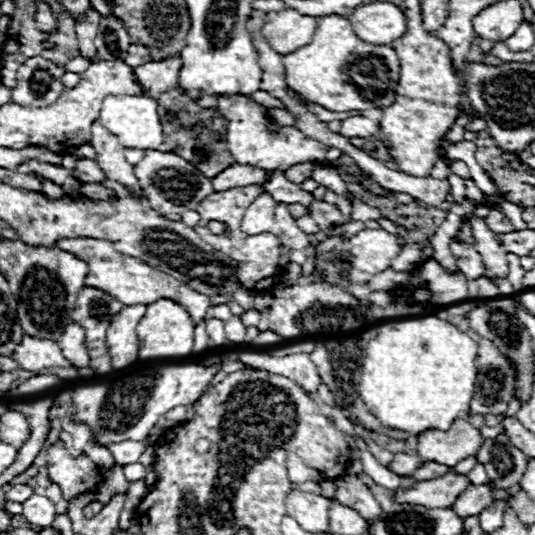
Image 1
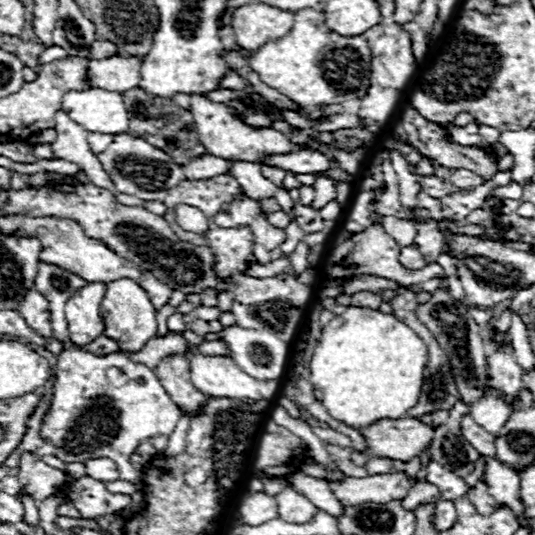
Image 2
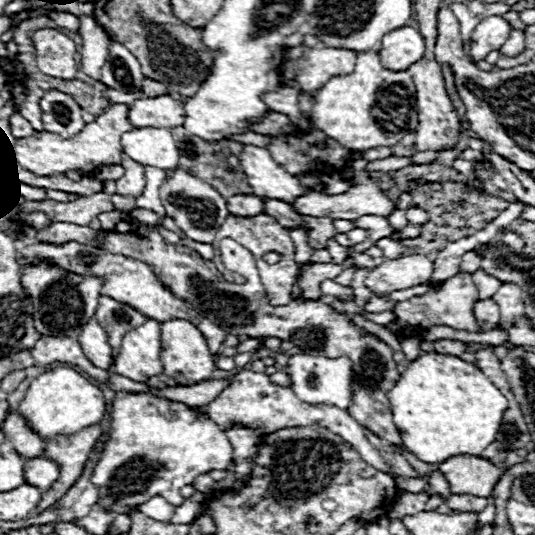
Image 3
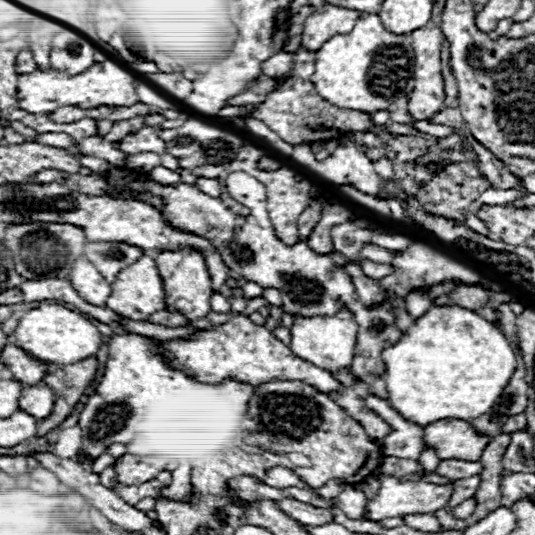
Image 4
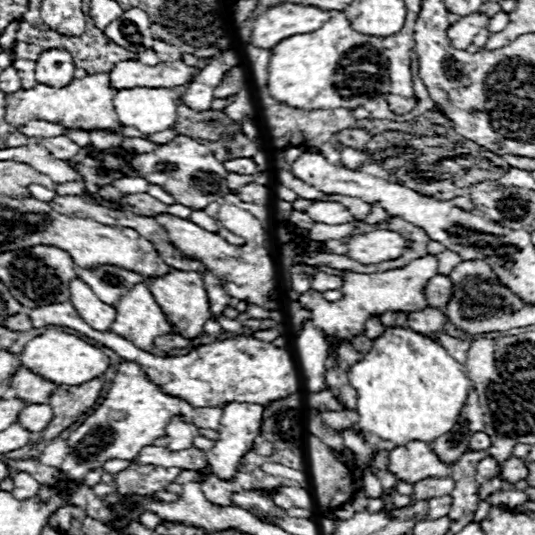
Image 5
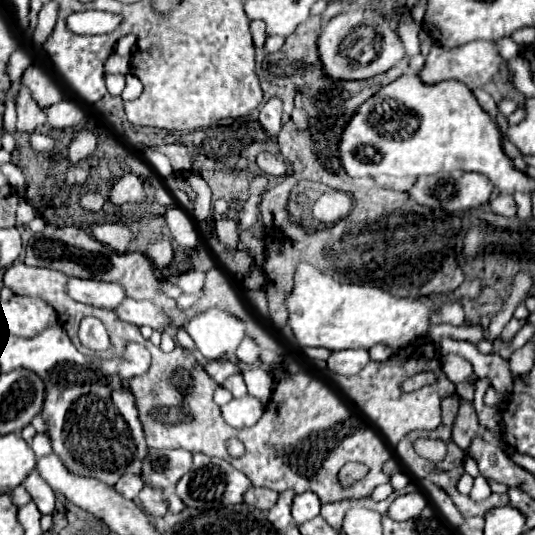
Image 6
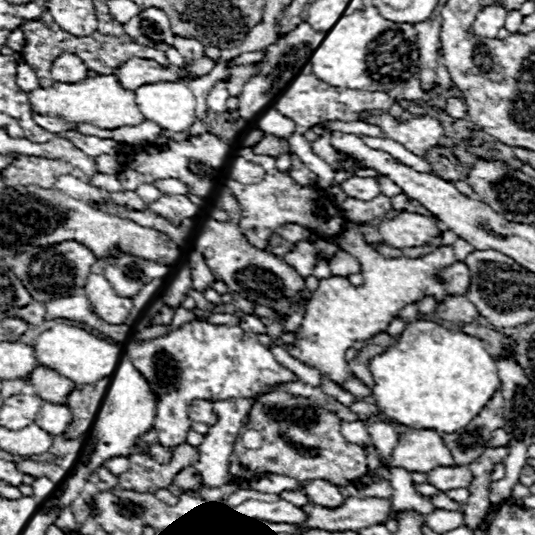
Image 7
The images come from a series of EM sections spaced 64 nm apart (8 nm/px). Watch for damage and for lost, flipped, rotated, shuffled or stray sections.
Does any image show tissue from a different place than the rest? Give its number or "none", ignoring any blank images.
6

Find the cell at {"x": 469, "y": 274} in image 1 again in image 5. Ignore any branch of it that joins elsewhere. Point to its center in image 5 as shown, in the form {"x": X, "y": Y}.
{"x": 448, "y": 261}

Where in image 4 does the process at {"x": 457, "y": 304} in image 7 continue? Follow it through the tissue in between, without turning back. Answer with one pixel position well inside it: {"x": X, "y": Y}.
{"x": 474, "y": 298}

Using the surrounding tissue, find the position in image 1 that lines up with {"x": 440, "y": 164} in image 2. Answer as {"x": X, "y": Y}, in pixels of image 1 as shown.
{"x": 510, "y": 201}

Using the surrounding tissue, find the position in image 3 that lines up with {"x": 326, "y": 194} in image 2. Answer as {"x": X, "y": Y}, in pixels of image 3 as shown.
{"x": 375, "y": 234}

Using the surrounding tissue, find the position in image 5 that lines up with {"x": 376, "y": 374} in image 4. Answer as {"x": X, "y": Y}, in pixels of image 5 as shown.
{"x": 344, "y": 394}

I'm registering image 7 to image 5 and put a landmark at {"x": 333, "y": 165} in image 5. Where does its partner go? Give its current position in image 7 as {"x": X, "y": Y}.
{"x": 367, "y": 141}

